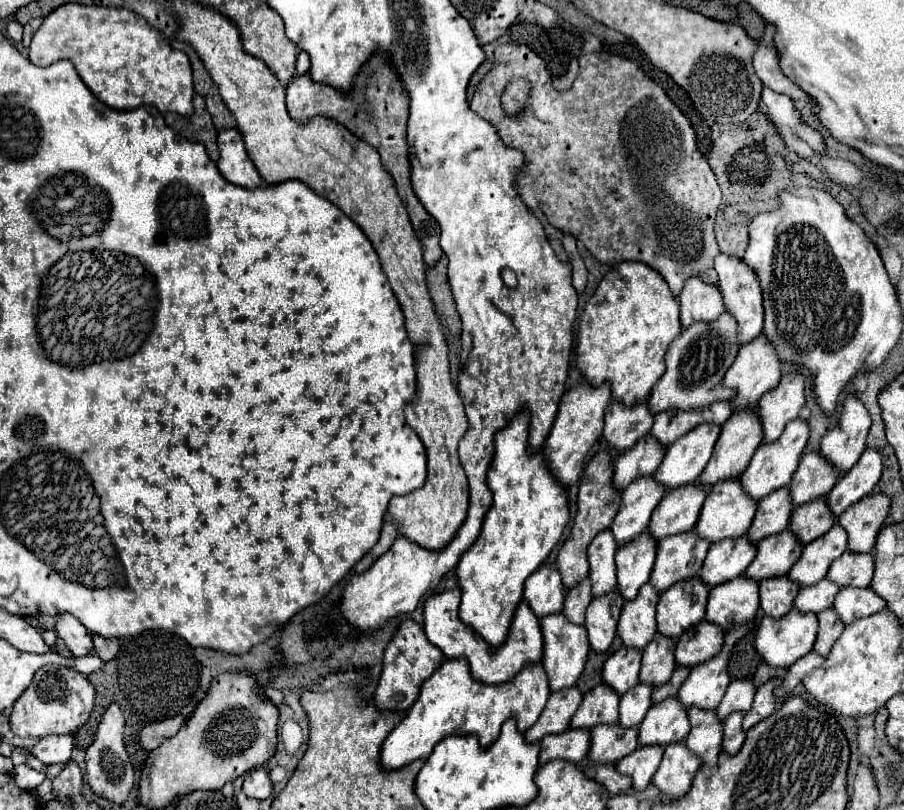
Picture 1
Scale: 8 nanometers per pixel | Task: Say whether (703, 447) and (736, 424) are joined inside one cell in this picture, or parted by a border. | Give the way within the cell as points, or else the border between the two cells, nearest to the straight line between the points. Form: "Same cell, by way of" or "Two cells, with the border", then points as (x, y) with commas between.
Two cells, with the border (697, 483), (700, 474), (705, 470), (713, 454), (715, 443), (721, 434), (721, 426)

